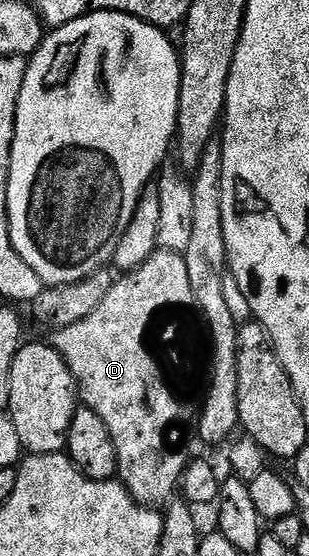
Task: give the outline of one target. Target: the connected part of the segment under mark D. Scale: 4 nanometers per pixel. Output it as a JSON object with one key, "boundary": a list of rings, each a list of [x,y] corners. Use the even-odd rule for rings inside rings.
{"boundary":[[[159,250],[143,266],[114,282],[107,298],[83,322],[52,333],[53,349],[65,359],[77,379],[80,403],[107,422],[111,442],[115,442],[117,476],[138,504],[165,506],[174,499],[173,491],[178,491],[191,461],[189,447],[198,443],[201,406],[211,379],[211,348],[204,331],[189,331],[202,324],[184,255]]]}

